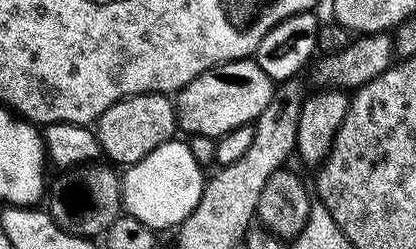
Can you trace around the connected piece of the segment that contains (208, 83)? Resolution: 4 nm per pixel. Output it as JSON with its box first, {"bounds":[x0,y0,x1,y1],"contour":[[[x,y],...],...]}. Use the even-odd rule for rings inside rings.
{"bounds":[177,61,274,140],"contour":[[[257,61],[224,62],[220,68],[195,76],[191,84],[177,91],[177,125],[186,130],[186,135],[198,134],[216,140],[235,128],[256,122],[263,108],[267,108],[274,89],[274,79],[263,72]]]}

